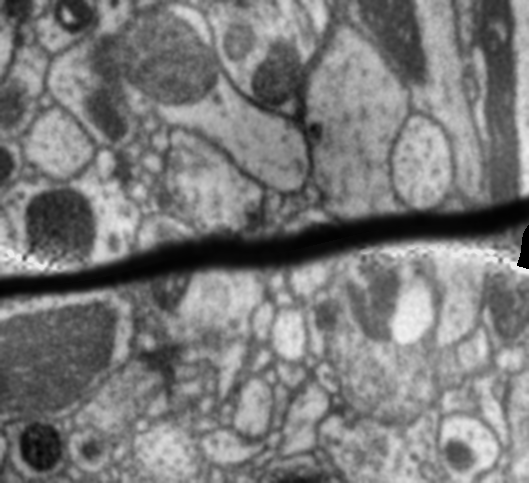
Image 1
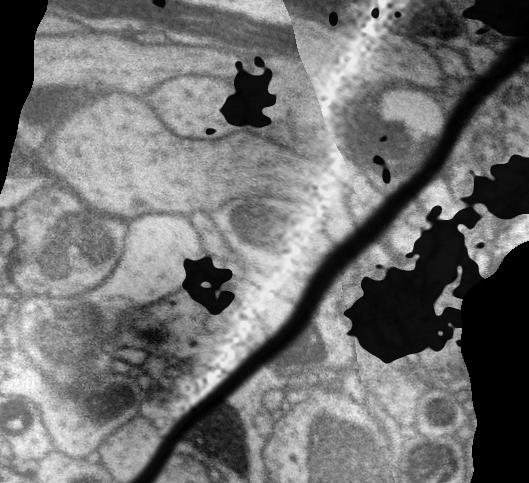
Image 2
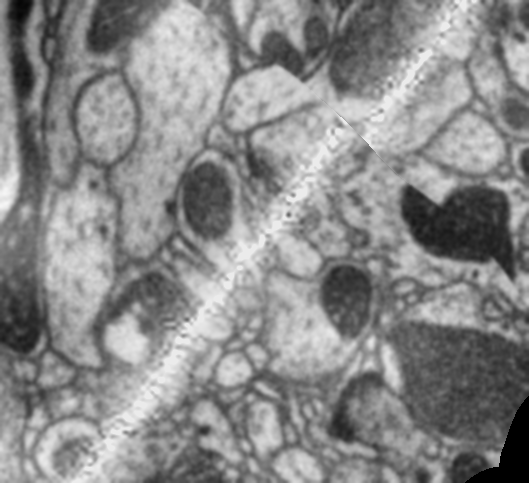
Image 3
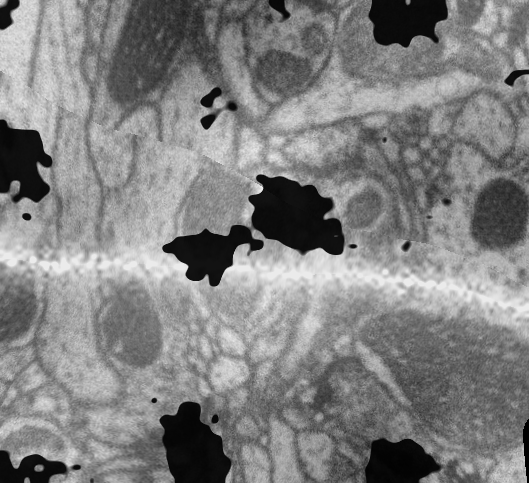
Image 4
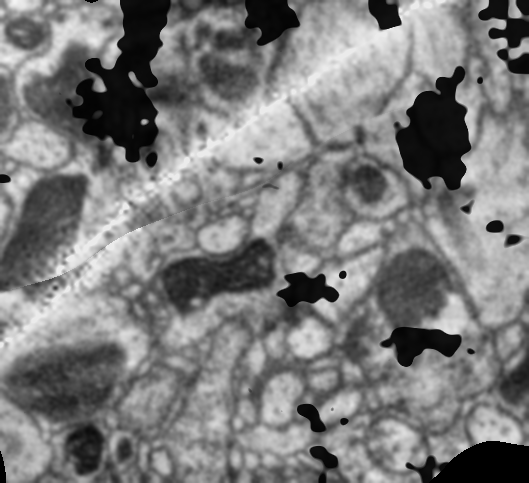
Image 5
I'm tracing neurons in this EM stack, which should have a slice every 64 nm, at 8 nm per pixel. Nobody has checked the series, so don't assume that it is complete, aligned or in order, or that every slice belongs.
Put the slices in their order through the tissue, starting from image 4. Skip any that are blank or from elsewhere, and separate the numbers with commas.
4, 3, 1, 2, 5

